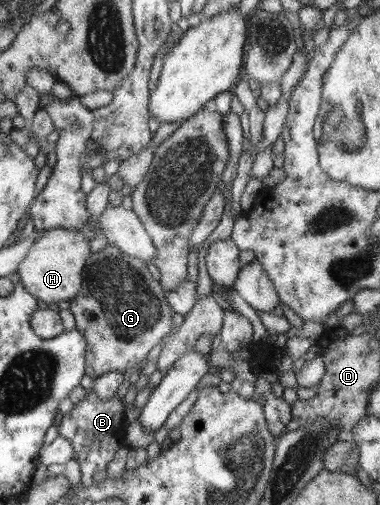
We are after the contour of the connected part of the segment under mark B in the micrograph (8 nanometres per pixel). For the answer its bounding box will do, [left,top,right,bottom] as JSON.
[57,388,125,489]

